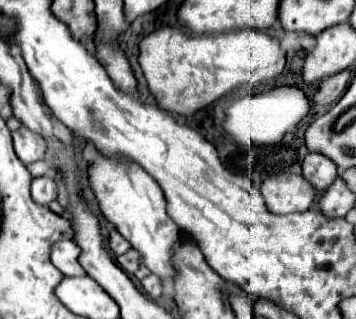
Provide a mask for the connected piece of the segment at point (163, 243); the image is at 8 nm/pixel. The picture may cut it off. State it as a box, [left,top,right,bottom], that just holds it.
[90,156,180,286]

